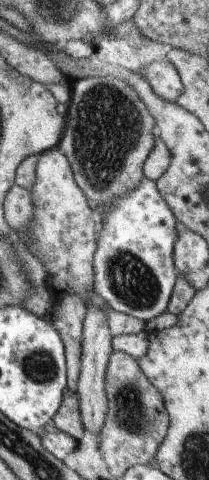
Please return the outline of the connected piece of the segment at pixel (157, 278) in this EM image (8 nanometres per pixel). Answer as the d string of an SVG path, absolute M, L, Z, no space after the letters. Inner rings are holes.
M144 176L131 190L123 192L118 196L113 196L112 200L108 204L105 204L102 209L102 216L100 219L97 217L97 231L95 239L96 249L91 259L93 271L92 291L99 298L102 298L102 301L109 307L109 309L130 316L131 318L147 322L149 319L152 319L160 313L166 311L166 306L168 305L168 300L172 293L172 288L177 275L173 264L172 252L176 241L178 226L174 221L174 216L171 214L171 211L167 208L167 205L163 202L163 199L159 196L156 189L156 184L149 179L146 179Z

